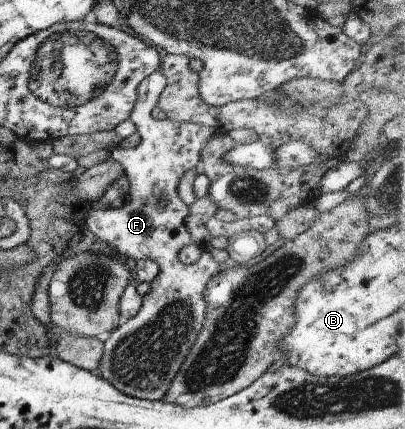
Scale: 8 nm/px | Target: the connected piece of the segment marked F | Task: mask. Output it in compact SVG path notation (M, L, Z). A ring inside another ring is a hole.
M152 71L136 87L136 100L129 114L129 121L136 127L139 141L135 147L115 147L110 152L110 158L122 167L129 186L129 203L117 210L106 213L91 208L85 218L85 227L96 237L99 246L123 254L130 261L151 260L158 267L157 275L149 282L149 289L141 296L141 305L133 318L119 324L102 343L102 356L96 367L96 374L108 381L121 394L139 398L140 400L161 400L165 395L171 380L175 377L181 363L196 340L201 329L205 313L205 300L202 293L205 284L219 270L217 263L210 257L207 248L197 246L201 250L199 259L194 263L184 265L177 260L181 247L192 243L190 233L186 230L184 219L188 214L186 206L177 195L176 185L179 177L187 170L193 170L199 161L202 145L216 132L215 129L178 122L170 118L153 119L151 109L156 105L165 87L165 78L159 71Z

